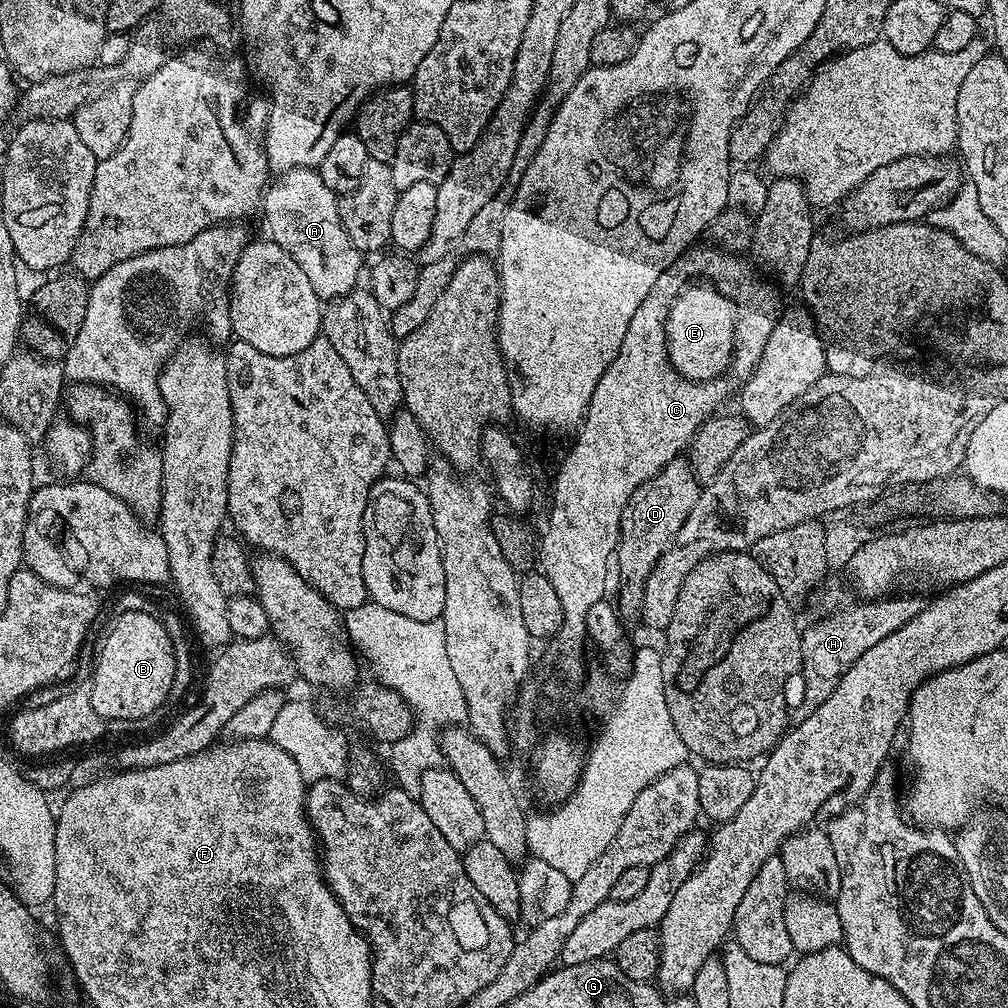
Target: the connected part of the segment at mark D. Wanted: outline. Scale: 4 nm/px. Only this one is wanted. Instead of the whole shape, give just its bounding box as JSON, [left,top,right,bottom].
[614,458,701,617]

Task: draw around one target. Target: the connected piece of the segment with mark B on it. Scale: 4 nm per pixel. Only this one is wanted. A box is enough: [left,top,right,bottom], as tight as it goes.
[90,611,175,722]

